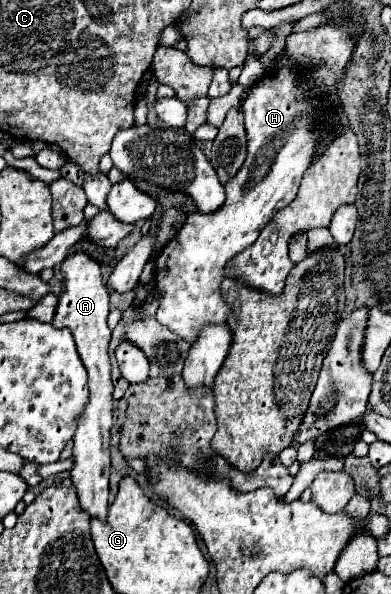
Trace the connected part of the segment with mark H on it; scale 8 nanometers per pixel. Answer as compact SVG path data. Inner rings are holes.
M327 24L327 26L315 28L315 30L307 30L307 32L299 32L299 34L291 34L291 36L287 36L287 52L291 54L291 58L287 60L287 66L279 68L279 70L275 72L275 76L271 76L271 78L261 78L261 80L259 80L259 82L247 92L247 98L243 100L243 106L241 106L241 110L243 110L243 114L245 114L245 130L247 130L247 160L245 160L245 164L241 166L241 172L237 172L237 176L233 176L233 178L227 182L227 188L225 188L225 196L227 196L227 198L225 198L223 206L221 206L219 210L211 212L211 214L201 214L201 212L189 214L187 220L185 220L185 224L183 224L183 228L179 230L179 234L177 234L173 240L169 240L169 242L165 244L165 248L161 250L161 254L159 254L157 262L155 262L155 266L157 266L155 290L157 290L157 294L159 294L159 308L157 308L155 318L157 318L161 324L165 324L171 332L175 332L175 334L181 336L183 340L187 340L189 344L195 344L195 342L197 342L199 332L201 332L205 326L209 326L209 324L225 324L227 318L233 314L231 306L227 306L227 302L225 302L223 296L221 296L221 280L225 278L225 266L227 266L229 260L235 258L235 254L243 252L245 248L249 248L249 246L257 240L261 228L271 220L271 216L275 216L275 212L277 212L279 208L287 206L287 204L295 198L295 192L297 192L297 188L299 188L301 176L303 176L305 170L309 168L311 158L313 158L313 152L315 152L315 146L317 146L317 140L319 140L319 134L313 130L313 122L317 120L317 112L319 112L321 108L325 108L325 104L327 104L327 106L335 106L335 104L339 104L339 98L337 98L337 90L339 90L339 86L337 86L337 76L345 70L347 60L349 60L349 56L351 56L351 50L353 50L353 40L349 38L349 34L343 32L343 30L333 28L333 24ZM311 60L321 60L321 62L325 62L325 64L319 66L319 72L317 72L317 78L319 78L319 80L313 82L313 84L301 84L301 86L297 86L297 82L295 82L295 72L297 72L297 68L301 68L301 66L309 66ZM319 96L323 96L323 98L327 96L327 98L325 98L327 102L325 102L325 104L315 104L315 98L319 98Z

